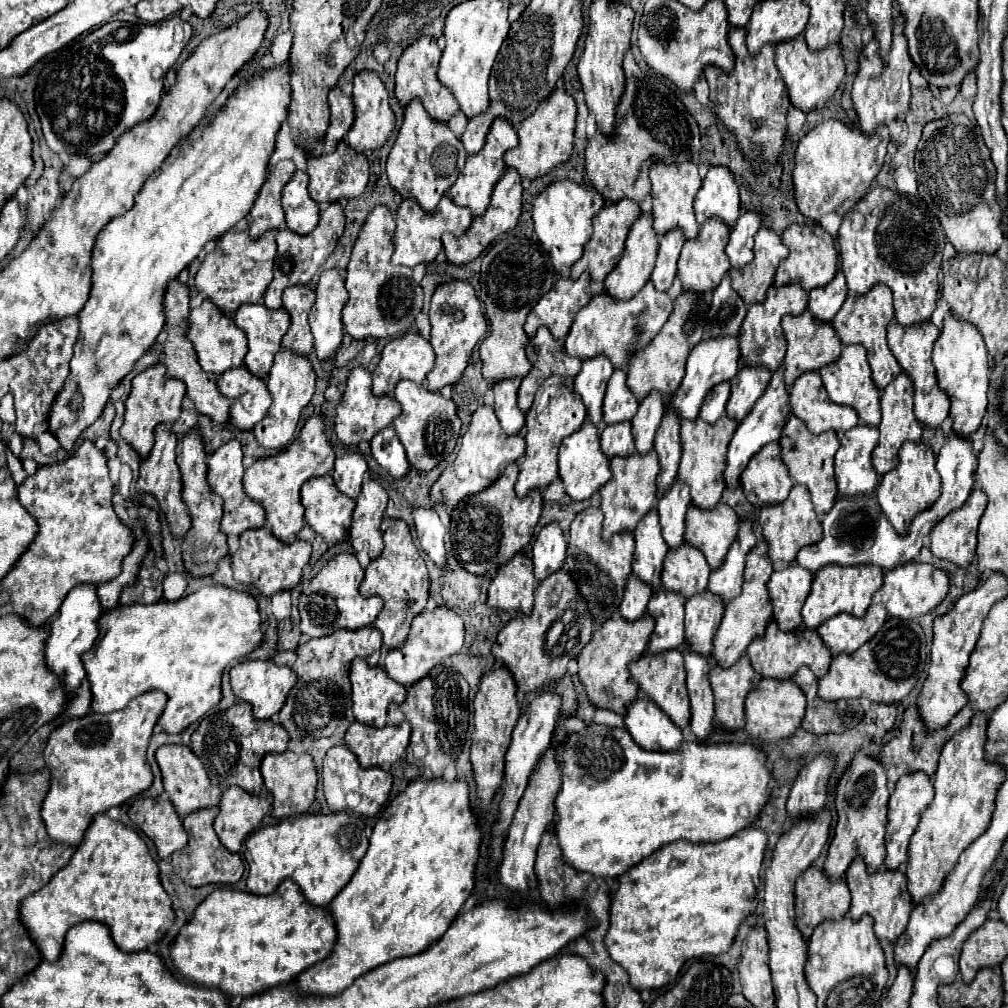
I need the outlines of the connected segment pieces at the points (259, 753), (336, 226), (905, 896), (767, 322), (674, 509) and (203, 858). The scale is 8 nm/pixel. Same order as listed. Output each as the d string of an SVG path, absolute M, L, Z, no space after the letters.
M237 702L229 710L215 712L201 720L199 728L191 736L191 750L203 762L209 780L227 790L229 786L241 786L247 792L259 794L263 788L263 776L259 770L261 758L267 752L285 752L289 744L289 734L279 722L257 720L247 702Z
M339 202L329 204L323 212L321 212L321 220L319 226L311 232L311 234L297 234L289 228L283 228L277 232L277 256L275 256L275 278L269 284L267 292L265 292L265 306L271 310L279 310L281 308L281 294L285 288L289 286L303 286L309 284L313 280L313 276L317 274L317 270L325 264L325 260L331 256L331 252L335 250L337 242L339 242L339 234L343 234L345 228L345 212L341 208Z
M857 856L849 870L847 870L847 884L849 884L849 890L851 890L851 896L853 896L853 902L851 902L851 918L859 920L863 914L871 914L873 920L875 920L875 932L877 936L883 940L897 940L907 922L909 922L909 914L913 910L913 902L911 902L911 896L907 892L907 876L901 872L901 870L887 870L887 868L881 868L877 874L869 874L867 872L867 866L865 866L865 860L861 856Z
M771 286L767 292L767 298L759 304L753 304L743 320L741 326L741 336L739 336L739 348L741 348L741 358L747 366L764 366L771 372L777 370L786 354L786 340L781 336L781 318L785 314L791 316L799 316L801 312L805 312L805 304L807 300L807 292L801 292L801 288L775 288Z
M673 482L673 488L661 498L657 506L661 518L663 538L669 548L679 548L685 544L685 516L689 510L689 488Z
M217 806L213 808L203 808L193 814L185 816L185 830L189 836L189 842L185 848L173 852L171 856L171 866L173 872L189 886L205 886L205 884L235 884L243 876L243 860L237 852L225 850L221 840L217 838L213 830L213 820L217 816Z

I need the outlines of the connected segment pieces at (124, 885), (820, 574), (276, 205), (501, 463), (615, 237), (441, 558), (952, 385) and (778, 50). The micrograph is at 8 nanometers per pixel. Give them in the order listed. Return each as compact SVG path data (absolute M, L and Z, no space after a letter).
M107 814L93 818L69 864L45 888L29 894L21 902L19 914L33 944L49 962L59 958L65 932L77 922L103 922L123 952L139 952L161 940L175 918L171 900L159 882L159 866L149 856L147 844L135 830L111 820Z
M827 564L815 572L811 594L803 606L803 624L807 628L819 628L827 618L847 612L853 616L863 616L871 604L871 596L883 586L883 568L877 566L853 566L841 568L837 564Z
M293 160L277 162L275 170L267 176L251 212L249 212L249 236L257 240L265 232L275 232L285 226L285 212L281 206L281 190L295 172Z
M479 406L473 416L471 416L471 424L461 440L461 448L457 458L443 470L443 474L439 476L439 480L431 486L429 492L429 500L431 506L449 506L455 508L459 502L463 502L465 498L483 492L485 488L489 488L499 474L513 462L517 462L521 456L525 454L525 440L521 434L515 436L507 436L503 432L503 428L499 426L499 420L493 412L493 408L487 406Z
M629 198L621 200L619 204L609 204L605 206L595 218L593 218L593 236L589 240L589 244L585 244L585 256L581 256L581 260L577 260L577 264L573 264L571 268L571 280L577 280L583 272L589 272L593 282L603 282L607 278L607 274L617 266L617 262L623 256L623 248L625 248L625 240L629 236L629 230L633 226L633 222L641 216L641 206Z
M415 508L413 510L415 530L425 554L433 560L439 570L447 570L447 550L445 550L445 526L441 524L433 508Z
M947 312L943 320L941 336L933 350L933 364L937 370L939 386L951 400L951 410L949 410L949 418L953 420L951 428L957 436L969 438L983 422L983 416L987 412L987 388L989 388L987 350L977 328Z
M797 36L797 40L785 40L785 42L777 44L775 46L775 64L787 84L791 104L803 112L811 112L821 102L831 100L845 76L845 60L843 60L843 52L841 52L839 44L831 44L829 48L823 48L821 52L813 52L805 44L803 36Z

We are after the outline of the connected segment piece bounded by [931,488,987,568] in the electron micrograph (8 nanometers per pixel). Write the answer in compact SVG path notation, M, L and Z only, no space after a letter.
M975 488L969 500L941 520L931 532L931 552L941 560L949 560L961 568L969 566L975 558L977 524L985 512L987 498Z

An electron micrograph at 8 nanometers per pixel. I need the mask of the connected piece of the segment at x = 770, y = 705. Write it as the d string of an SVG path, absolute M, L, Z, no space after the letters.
M763 678L761 684L749 692L745 702L745 730L751 738L763 740L763 742L775 742L791 738L799 728L801 720L805 716L805 694L793 680L775 680L775 678Z

